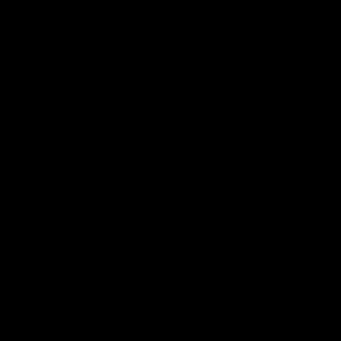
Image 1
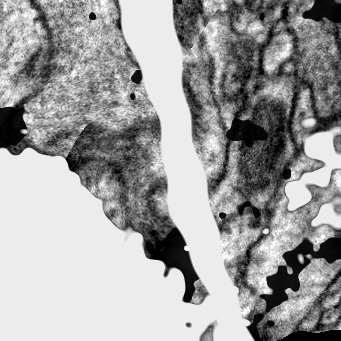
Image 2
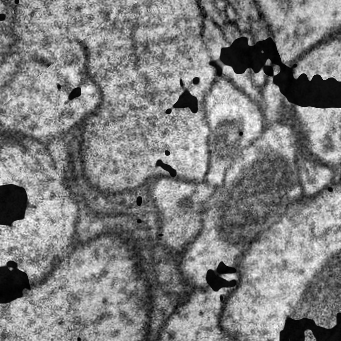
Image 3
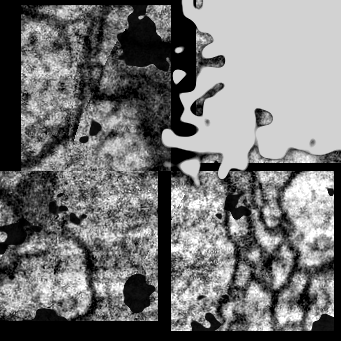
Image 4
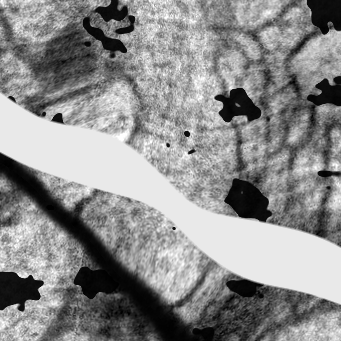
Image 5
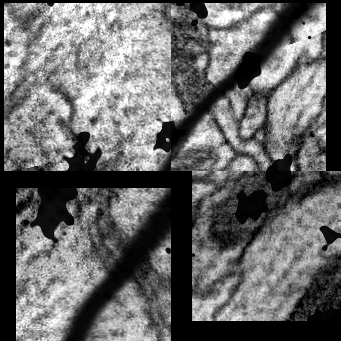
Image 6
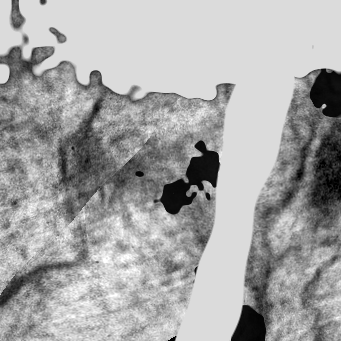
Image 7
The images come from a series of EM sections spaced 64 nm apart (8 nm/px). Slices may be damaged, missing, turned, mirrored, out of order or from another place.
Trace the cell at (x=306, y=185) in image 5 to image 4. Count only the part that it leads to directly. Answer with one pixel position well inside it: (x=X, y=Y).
(x=289, y=311)

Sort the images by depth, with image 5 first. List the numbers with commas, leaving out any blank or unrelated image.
5, 4, 3, 6, 7, 2

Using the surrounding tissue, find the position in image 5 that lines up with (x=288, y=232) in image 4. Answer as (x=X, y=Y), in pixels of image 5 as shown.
(x=304, y=86)

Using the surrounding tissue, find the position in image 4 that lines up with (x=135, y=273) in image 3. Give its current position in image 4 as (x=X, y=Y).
(x=158, y=122)

